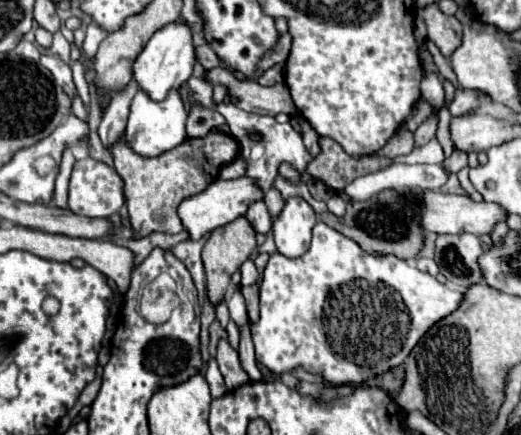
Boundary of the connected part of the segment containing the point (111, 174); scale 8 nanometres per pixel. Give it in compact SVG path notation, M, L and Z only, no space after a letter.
M86 137L86 145L69 147L72 149L75 159L82 159L82 161L76 161L74 163L74 169L72 169L68 207L74 213L84 215L84 217L110 217L110 215L118 213L122 209L122 205L126 203L126 197L124 197L124 181L116 173L114 167L108 167L106 163L92 159L88 153L87 144L88 137Z

